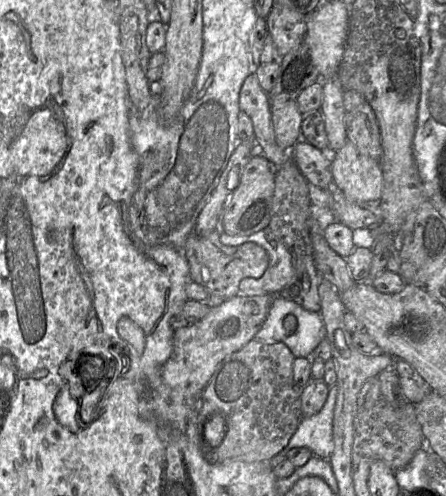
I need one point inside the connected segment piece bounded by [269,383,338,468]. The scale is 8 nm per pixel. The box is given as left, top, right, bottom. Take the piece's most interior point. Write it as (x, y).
(316, 432)

